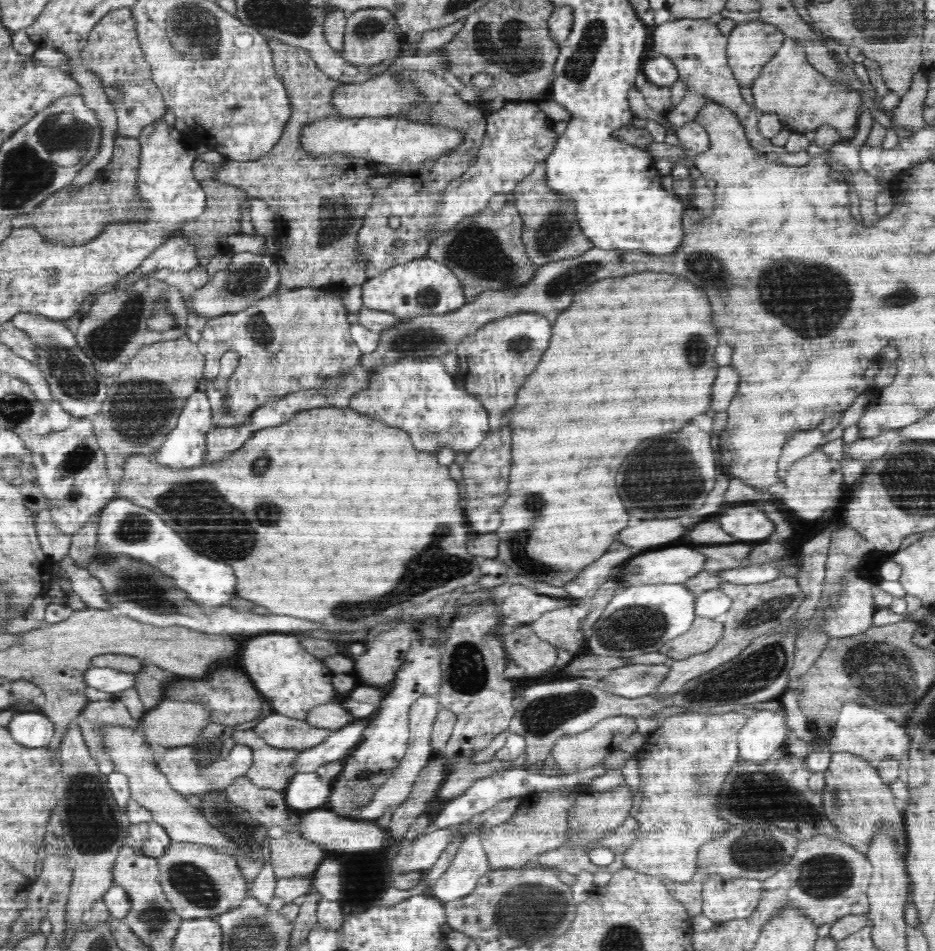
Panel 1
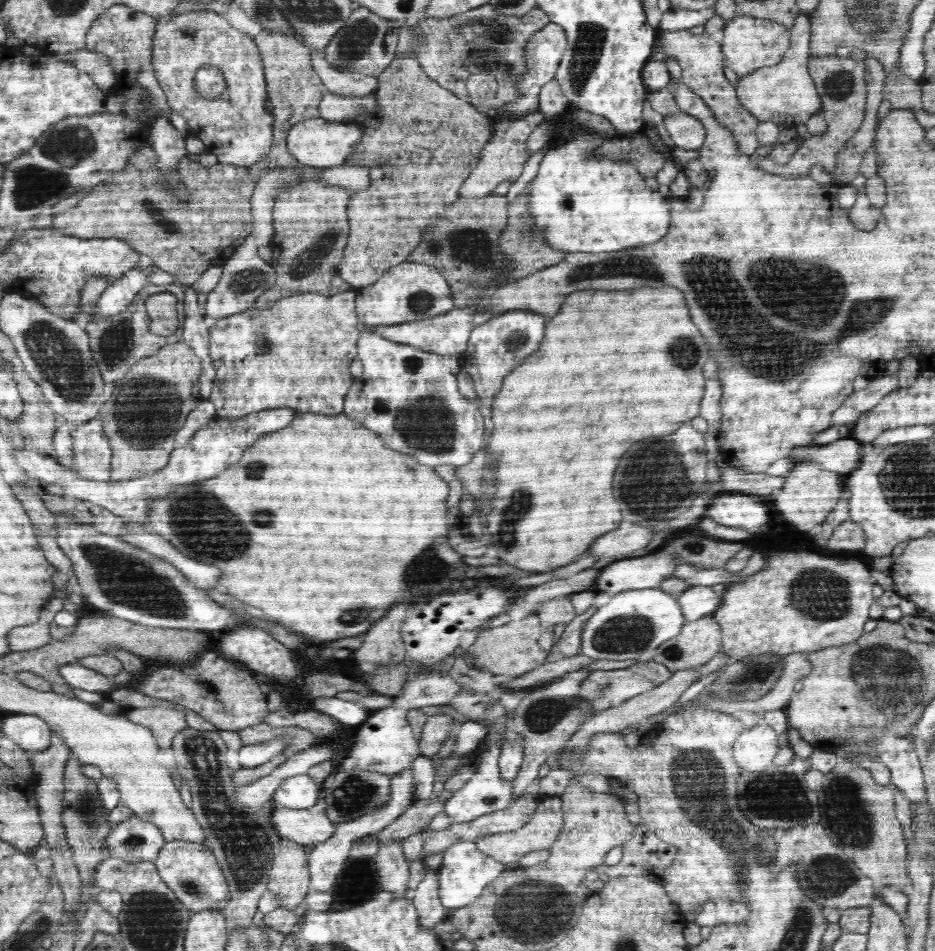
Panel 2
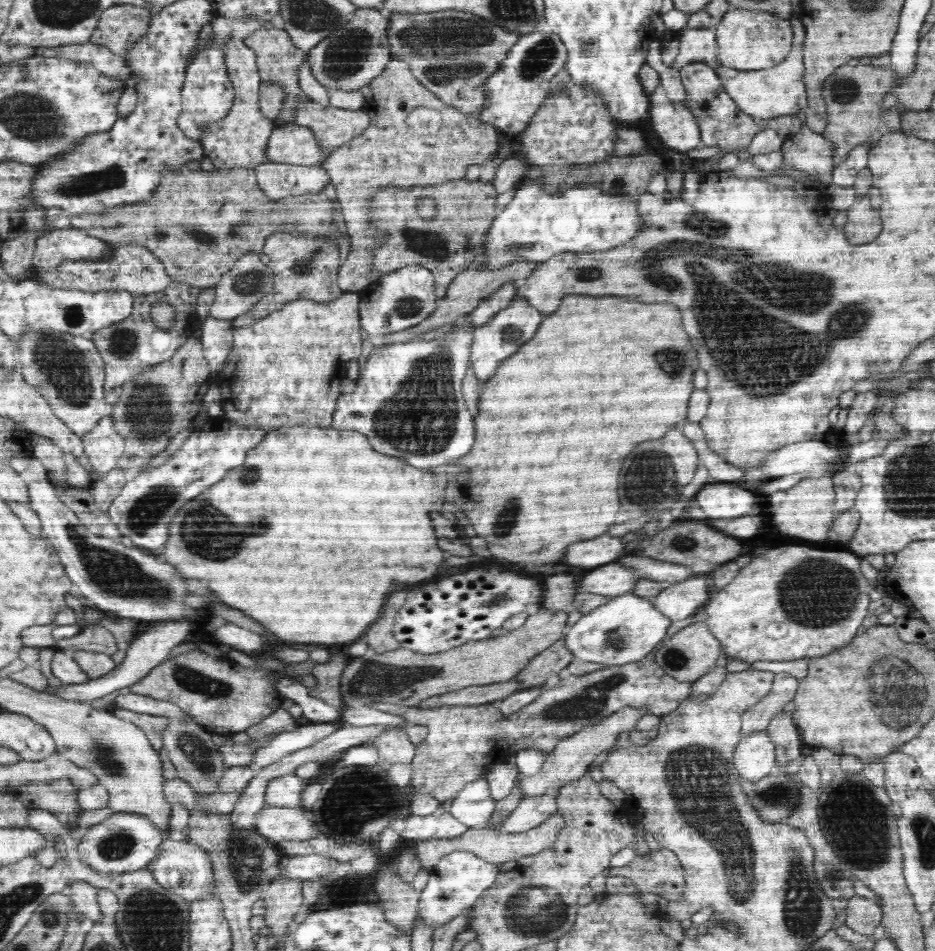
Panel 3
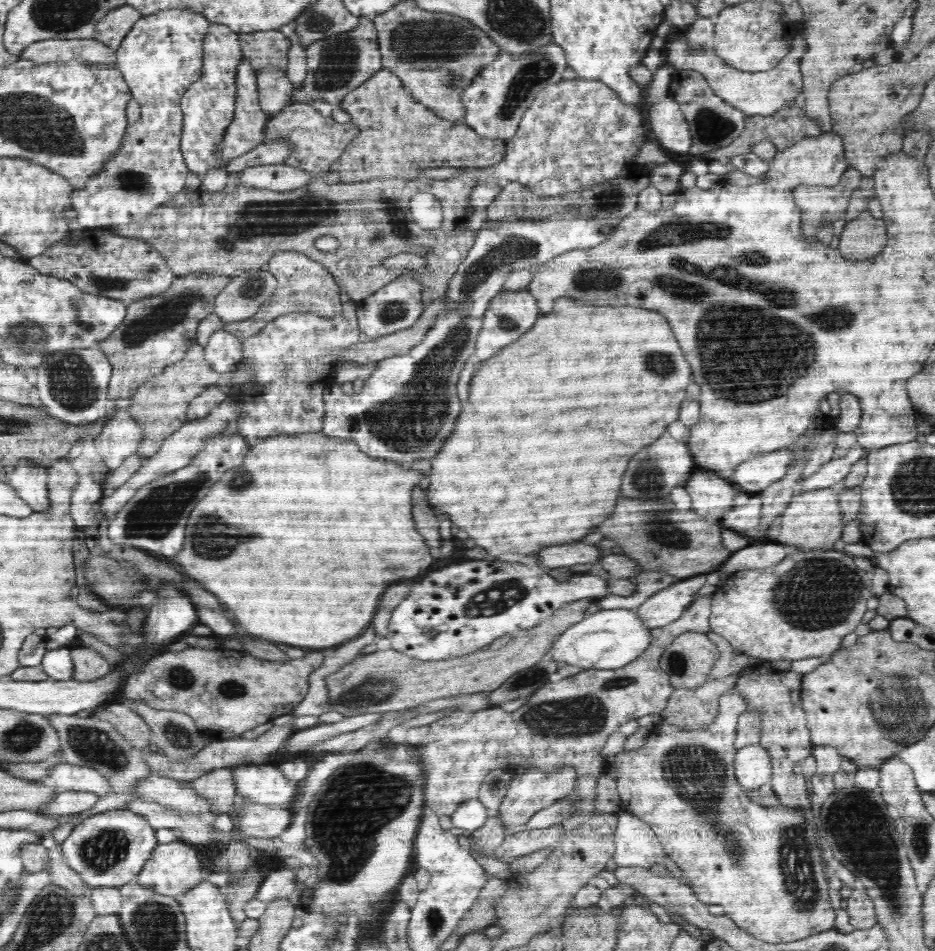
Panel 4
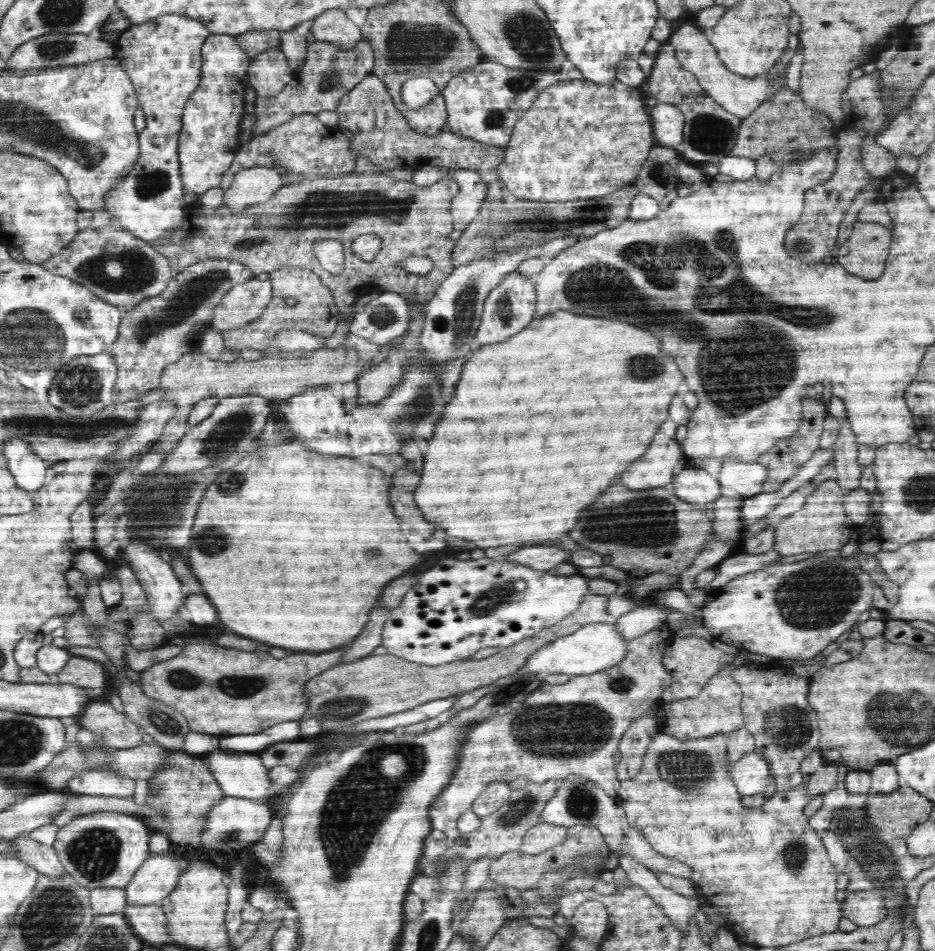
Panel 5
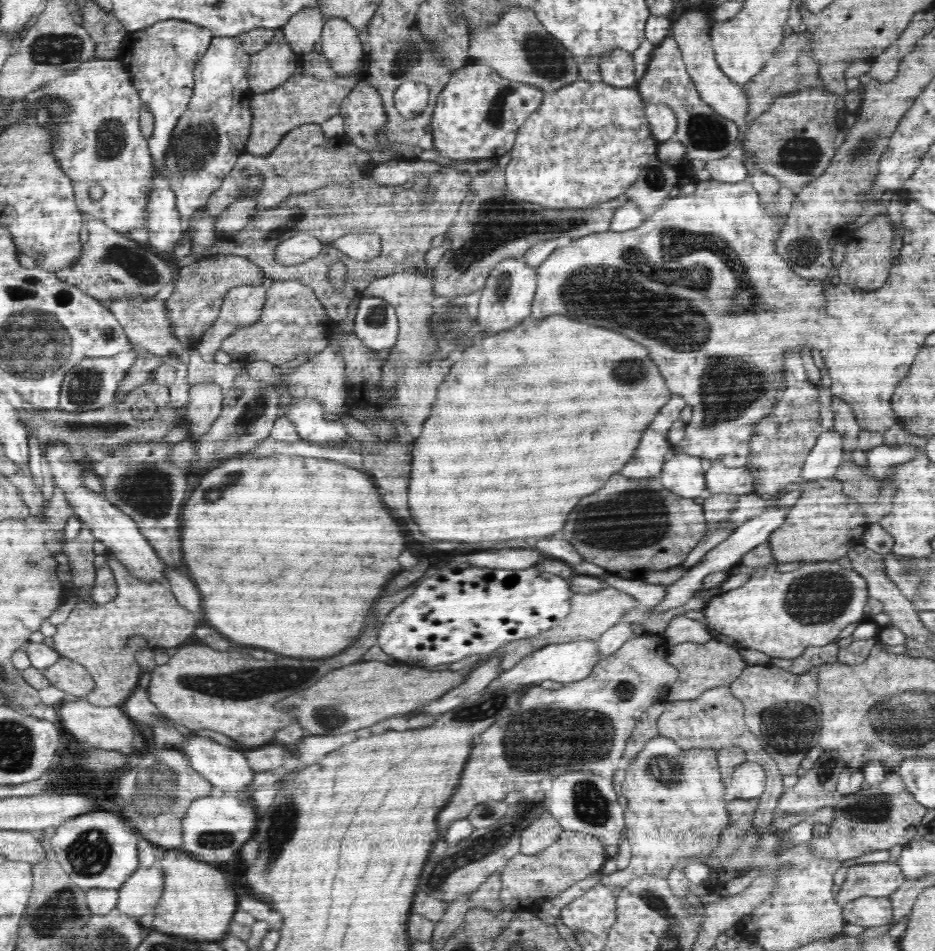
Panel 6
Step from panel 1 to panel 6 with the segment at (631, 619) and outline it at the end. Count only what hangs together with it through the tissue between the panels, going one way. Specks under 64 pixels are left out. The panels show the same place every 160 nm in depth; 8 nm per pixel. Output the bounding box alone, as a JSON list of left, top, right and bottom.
[485,640,599,690]

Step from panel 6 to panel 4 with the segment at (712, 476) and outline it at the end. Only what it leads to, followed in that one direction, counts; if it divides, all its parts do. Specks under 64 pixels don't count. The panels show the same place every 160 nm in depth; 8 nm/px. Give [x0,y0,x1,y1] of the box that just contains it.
[732,448,793,492]

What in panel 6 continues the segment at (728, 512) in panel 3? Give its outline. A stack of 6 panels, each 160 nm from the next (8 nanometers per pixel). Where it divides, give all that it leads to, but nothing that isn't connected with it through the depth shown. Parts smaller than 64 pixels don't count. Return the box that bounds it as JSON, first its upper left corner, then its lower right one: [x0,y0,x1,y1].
[658,449,704,498]

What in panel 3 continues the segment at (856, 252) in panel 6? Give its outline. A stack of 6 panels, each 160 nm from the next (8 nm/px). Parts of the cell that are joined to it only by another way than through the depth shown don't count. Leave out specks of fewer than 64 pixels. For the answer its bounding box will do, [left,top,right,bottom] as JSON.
[844,195,882,242]

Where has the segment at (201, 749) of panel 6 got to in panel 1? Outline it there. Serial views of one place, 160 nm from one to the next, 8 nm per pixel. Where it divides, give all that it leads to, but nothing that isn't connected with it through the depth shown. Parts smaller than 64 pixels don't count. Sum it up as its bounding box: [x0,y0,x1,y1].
[282,772,332,812]

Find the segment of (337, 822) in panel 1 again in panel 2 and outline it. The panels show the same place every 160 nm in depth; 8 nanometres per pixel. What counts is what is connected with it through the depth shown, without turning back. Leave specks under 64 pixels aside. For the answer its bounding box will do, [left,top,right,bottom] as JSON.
[269,798,336,847]

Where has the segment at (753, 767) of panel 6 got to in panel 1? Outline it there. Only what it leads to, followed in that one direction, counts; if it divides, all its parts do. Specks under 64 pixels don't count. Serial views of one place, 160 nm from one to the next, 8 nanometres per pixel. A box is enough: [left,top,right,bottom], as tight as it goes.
[738,709,786,763]

